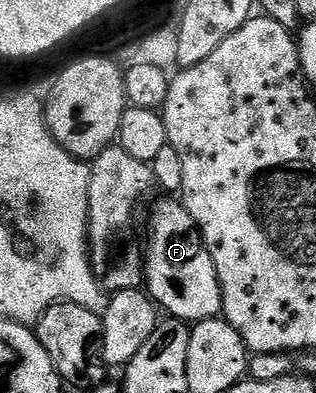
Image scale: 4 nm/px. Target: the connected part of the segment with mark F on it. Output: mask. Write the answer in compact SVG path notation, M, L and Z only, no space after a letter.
M162 198L162 199L166 199L166 200L156 201L154 204L154 209L152 209L150 212L150 244L148 240L148 247L145 249L145 252L144 252L144 259L146 261L146 271L144 273L145 291L148 293L150 299L153 300L154 303L158 305L159 309L161 309L163 313L169 314L175 320L184 320L187 322L197 322L199 320L212 320L212 319L221 317L222 316L222 291L220 290L220 282L218 281L218 275L216 274L216 266L212 262L212 254L208 254L208 250L206 249L205 244L203 244L202 242L202 230L201 228L199 228L198 223L196 223L194 219L192 218L192 214L188 214L188 210L186 209L186 207L183 206L181 199L178 199L178 198Z

